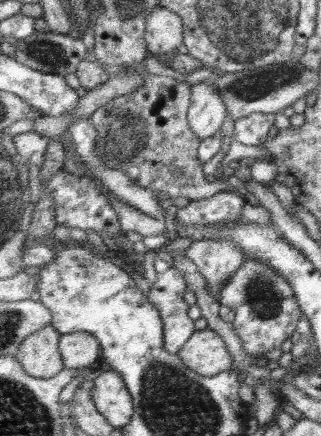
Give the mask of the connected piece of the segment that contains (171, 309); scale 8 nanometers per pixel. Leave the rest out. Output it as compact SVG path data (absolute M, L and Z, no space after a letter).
M174 266L158 275L149 297L164 316L166 346L173 354L181 349L197 332L195 320L189 316L185 300L188 284L186 276Z

